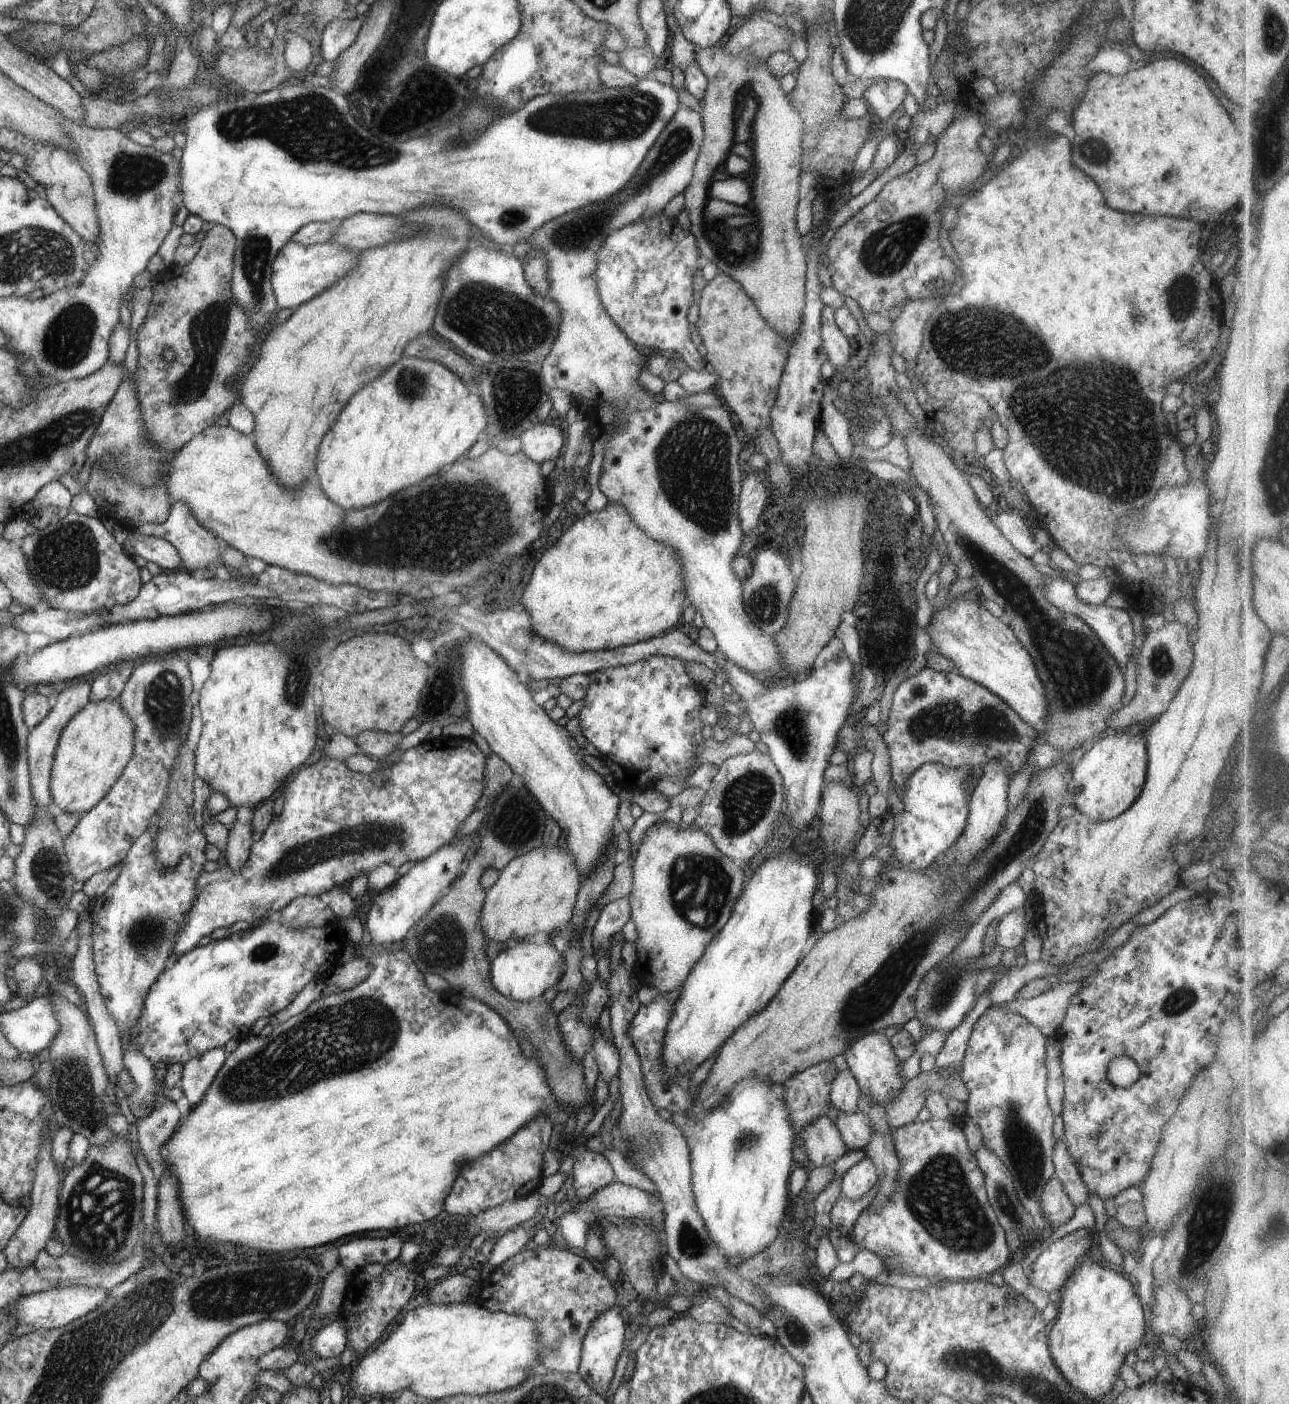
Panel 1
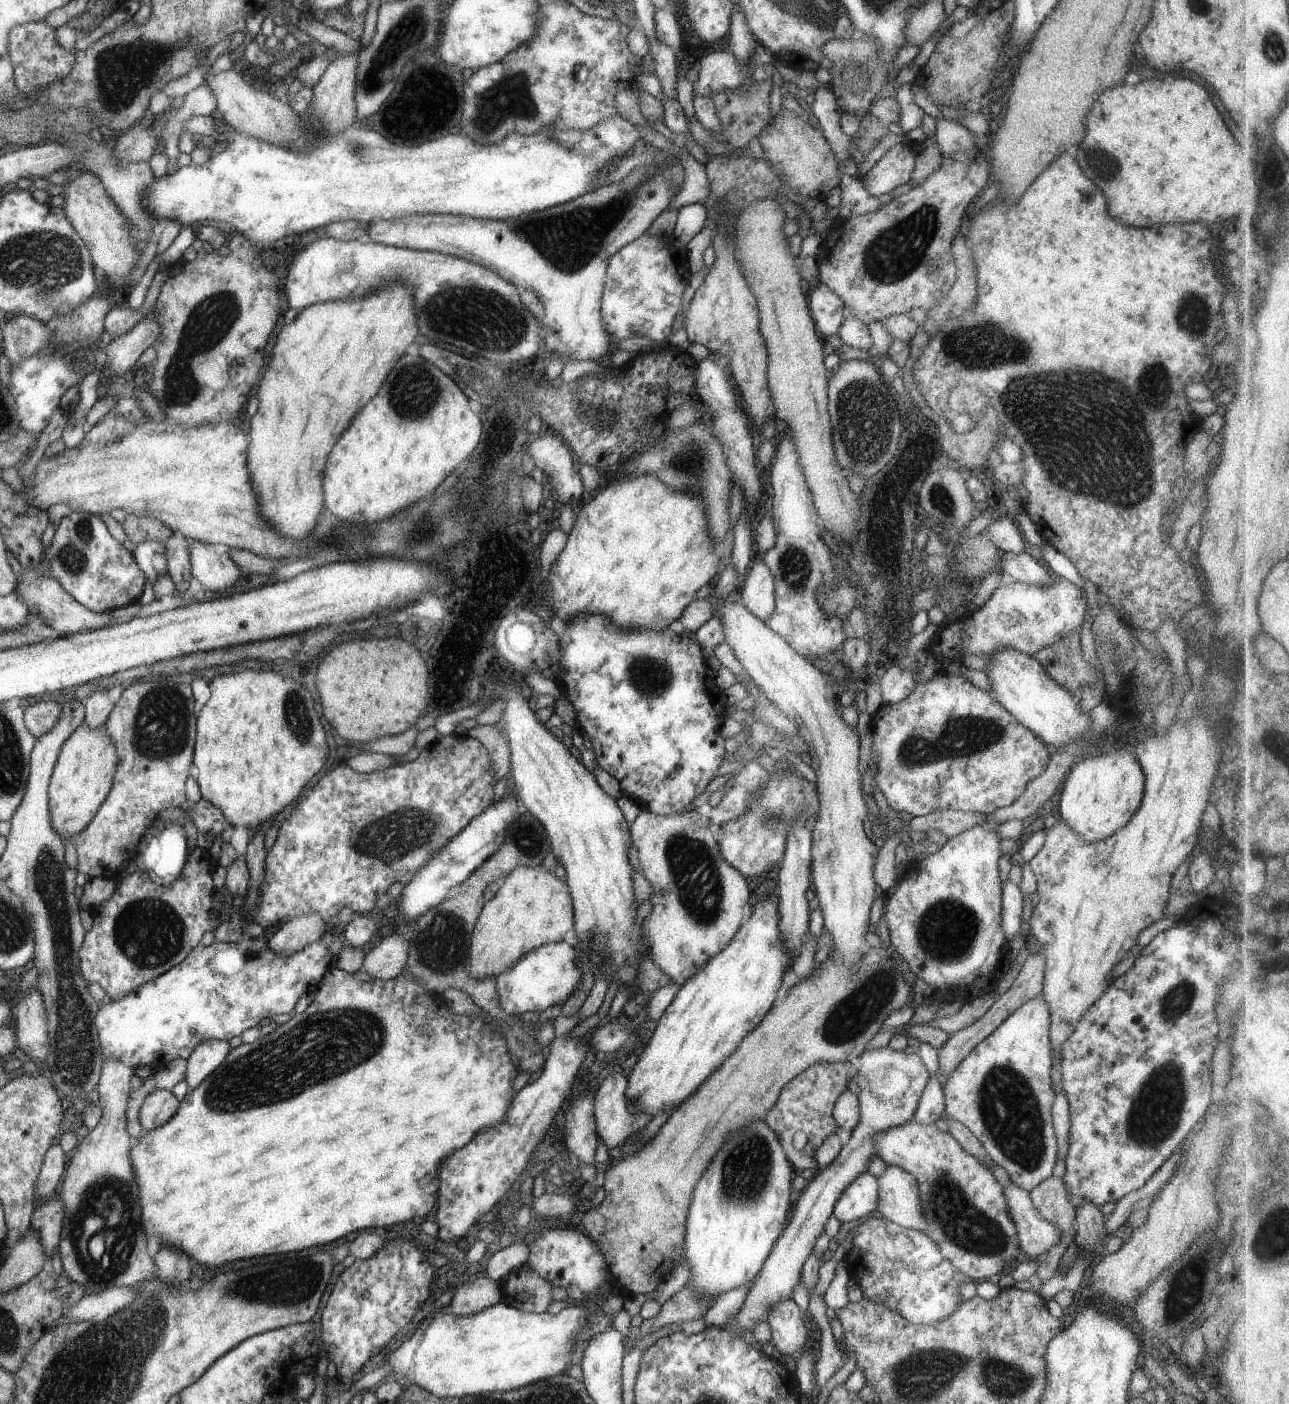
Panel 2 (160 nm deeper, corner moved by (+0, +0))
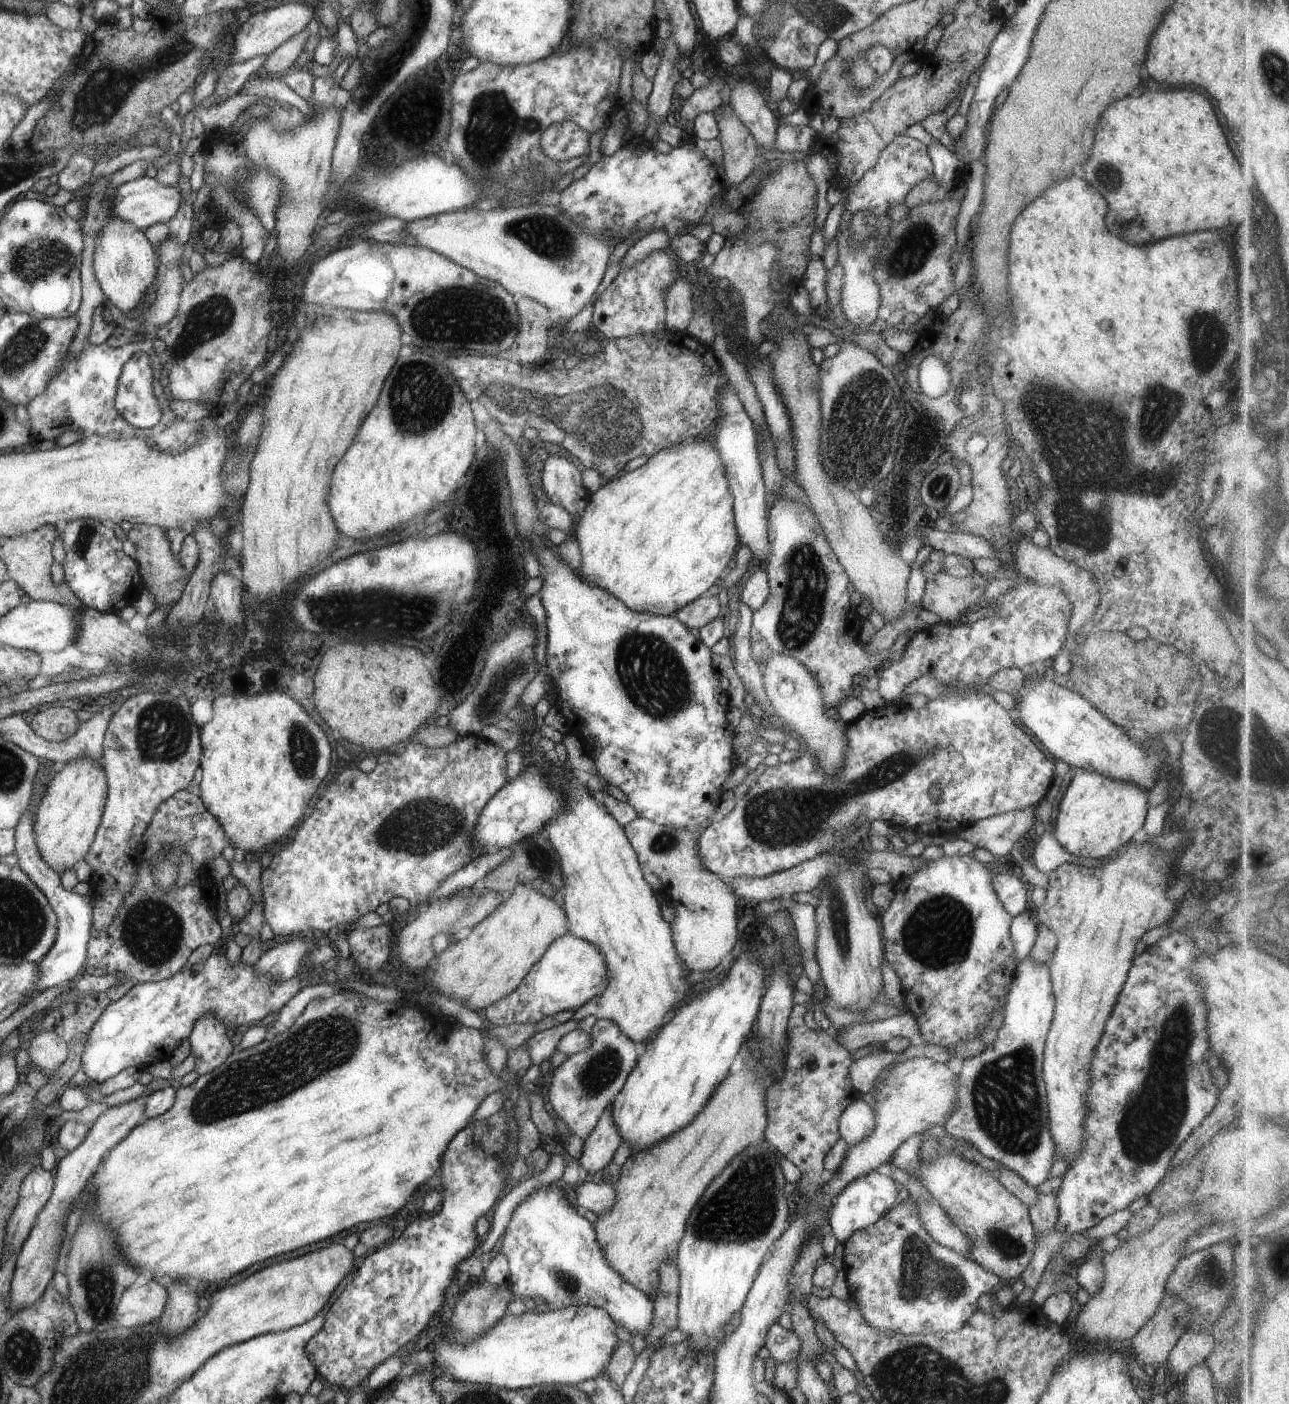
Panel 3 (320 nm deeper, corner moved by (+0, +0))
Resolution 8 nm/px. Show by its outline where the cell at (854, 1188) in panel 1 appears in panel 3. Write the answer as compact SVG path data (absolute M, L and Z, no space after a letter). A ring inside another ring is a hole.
M886 1170L870 1171L855 1178L838 1196L835 1196L827 1216L827 1221L840 1244L844 1244L852 1234L874 1224L882 1215L898 1204L898 1186Z

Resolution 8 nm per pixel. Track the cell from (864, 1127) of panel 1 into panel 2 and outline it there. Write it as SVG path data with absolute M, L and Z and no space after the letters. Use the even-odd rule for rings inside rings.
M910 1120L906 1124L874 1135L878 1156L888 1165L909 1172L920 1187L923 1215L927 1218L926 1234L938 1245L942 1254L968 1280L975 1283L994 1279L1002 1274L1009 1262L1023 1259L1017 1226L1014 1224L1007 1198L1000 1182L977 1158L968 1154L948 1132L940 1131L935 1124L922 1125Z

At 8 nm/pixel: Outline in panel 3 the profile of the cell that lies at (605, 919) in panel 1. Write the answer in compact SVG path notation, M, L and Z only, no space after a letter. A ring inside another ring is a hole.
M569 1020L558 1026L534 1033L526 1040L526 1052L530 1055L531 1064L540 1065L556 1051L560 1038L579 1026L580 1021Z

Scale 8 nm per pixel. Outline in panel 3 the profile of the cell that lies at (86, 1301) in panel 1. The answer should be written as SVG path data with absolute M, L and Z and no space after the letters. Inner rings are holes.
M156 1279L139 1288L128 1287L117 1306L117 1321L120 1327L131 1329L157 1321L168 1302L166 1284Z

